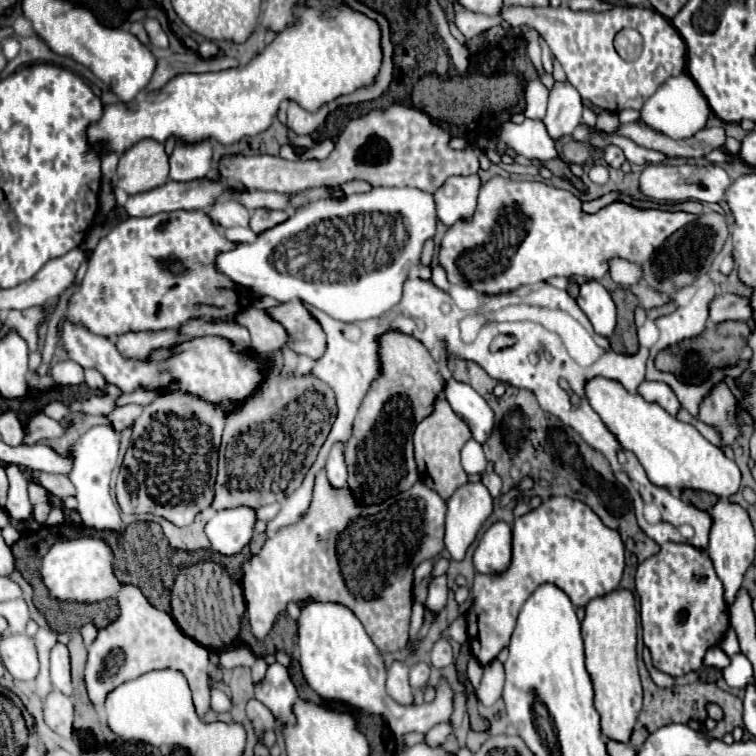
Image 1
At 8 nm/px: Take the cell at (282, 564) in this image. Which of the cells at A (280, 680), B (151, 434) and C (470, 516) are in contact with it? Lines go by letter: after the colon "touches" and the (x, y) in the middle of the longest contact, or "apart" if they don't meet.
A: apart
B: apart
C: touches (444, 524)

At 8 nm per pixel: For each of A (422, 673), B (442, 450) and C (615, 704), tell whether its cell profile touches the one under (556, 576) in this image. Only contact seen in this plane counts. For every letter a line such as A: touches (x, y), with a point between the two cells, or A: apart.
A: apart
B: apart
C: touches (601, 595)

